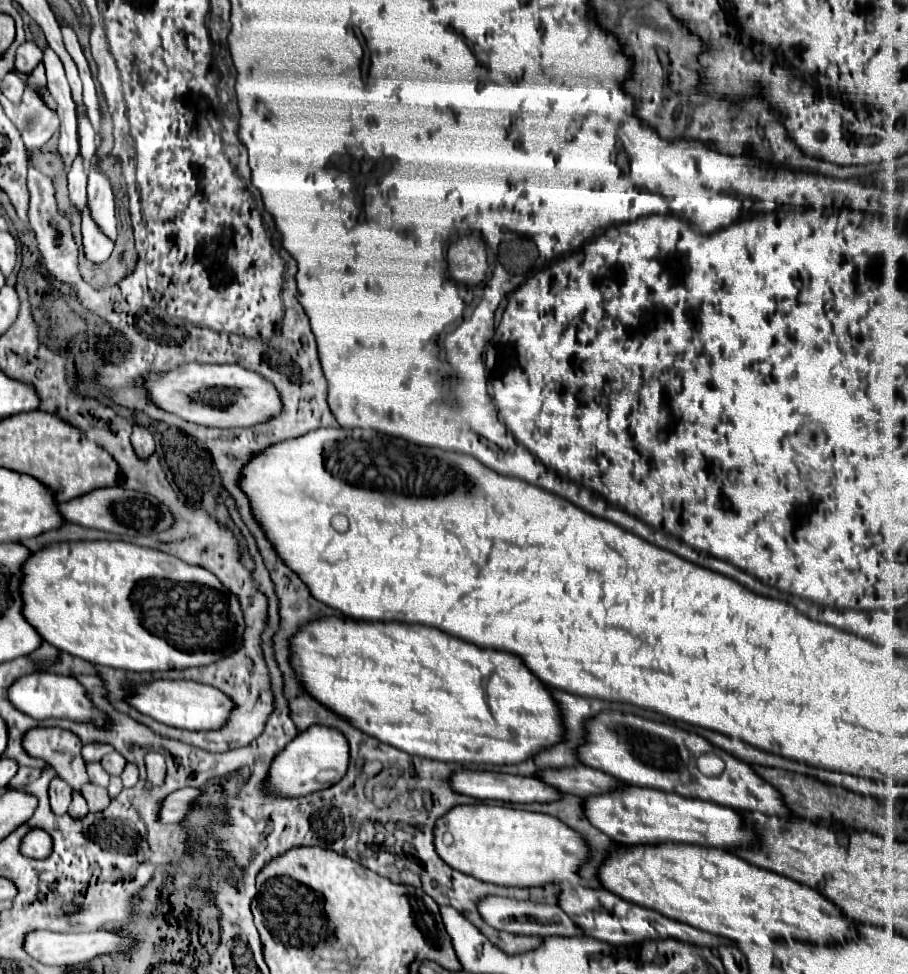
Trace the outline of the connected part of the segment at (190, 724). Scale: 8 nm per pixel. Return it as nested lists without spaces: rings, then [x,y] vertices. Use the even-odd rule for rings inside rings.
[[[152,680],[138,686],[130,686],[126,688],[124,700],[140,714],[150,716],[166,726],[196,730],[196,732],[222,728],[232,708],[232,700],[226,694],[222,694],[212,686],[190,682],[190,680]]]

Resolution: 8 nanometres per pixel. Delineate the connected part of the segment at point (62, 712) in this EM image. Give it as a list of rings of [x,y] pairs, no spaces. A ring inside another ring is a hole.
[[[32,672],[20,676],[20,680],[16,680],[8,688],[8,698],[14,708],[32,716],[34,720],[68,718],[74,722],[94,722],[98,726],[104,724],[104,714],[94,708],[94,704],[86,698],[86,690],[82,688],[82,684],[72,676],[60,676],[52,672]]]

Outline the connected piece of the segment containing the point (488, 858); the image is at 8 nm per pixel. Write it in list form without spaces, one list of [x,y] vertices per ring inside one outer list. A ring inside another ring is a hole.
[[[492,804],[454,806],[440,816],[434,828],[434,846],[438,856],[464,874],[482,882],[500,886],[544,886],[552,880],[564,880],[576,874],[588,858],[588,848],[580,834],[554,816],[516,810]]]

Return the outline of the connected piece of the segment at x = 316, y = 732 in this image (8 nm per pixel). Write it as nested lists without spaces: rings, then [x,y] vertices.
[[[312,726],[308,732],[298,734],[284,750],[276,754],[270,764],[268,778],[264,784],[266,794],[284,794],[286,798],[306,796],[336,784],[348,768],[348,740],[334,728]]]

